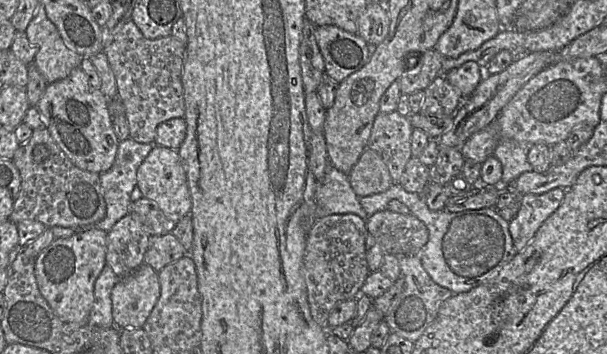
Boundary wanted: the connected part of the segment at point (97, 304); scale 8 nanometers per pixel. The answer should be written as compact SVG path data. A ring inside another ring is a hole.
M107 264L98 276L94 286L94 303L89 314L88 323L99 327L112 327L112 290L120 277Z

